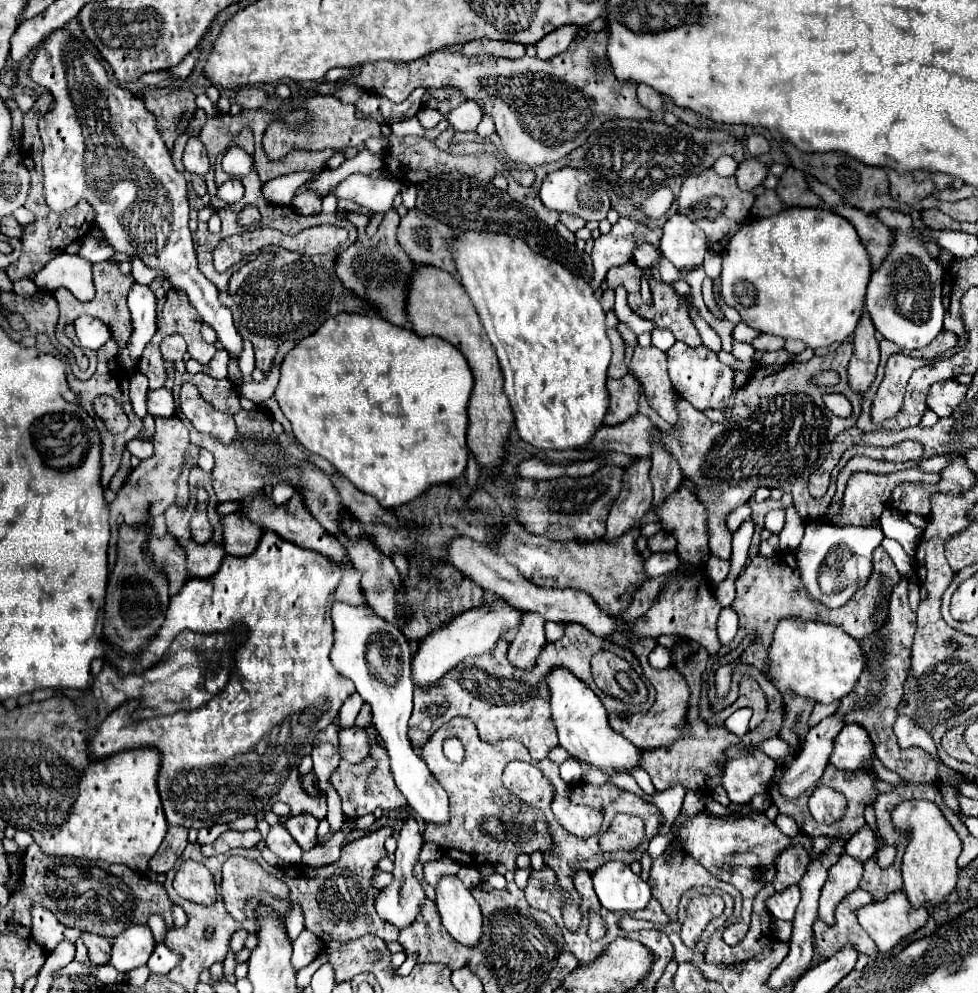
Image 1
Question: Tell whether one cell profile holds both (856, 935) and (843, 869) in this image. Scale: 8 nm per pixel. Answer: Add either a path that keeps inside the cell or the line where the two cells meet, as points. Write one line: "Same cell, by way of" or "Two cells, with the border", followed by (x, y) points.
Two cells, with the border (818, 918), (824, 924), (833, 925), (835, 922), (834, 912), (837, 905), (859, 888)

